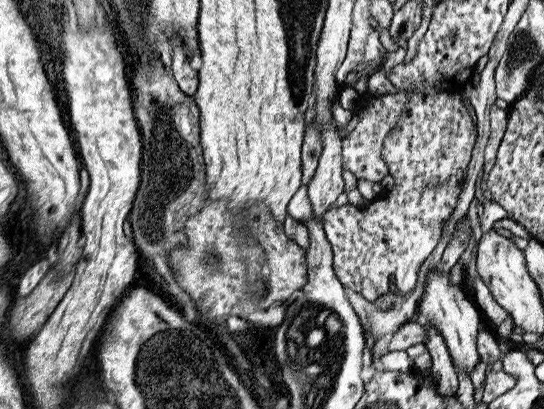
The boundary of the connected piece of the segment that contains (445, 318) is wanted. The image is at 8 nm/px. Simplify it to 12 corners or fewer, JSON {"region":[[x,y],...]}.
{"region":[[432,270],[418,304],[456,370],[474,370],[480,312],[450,272]]}

